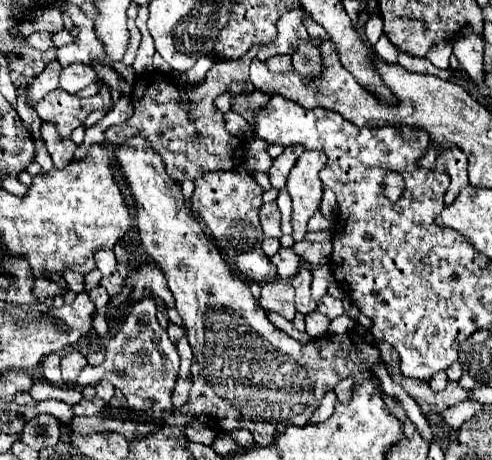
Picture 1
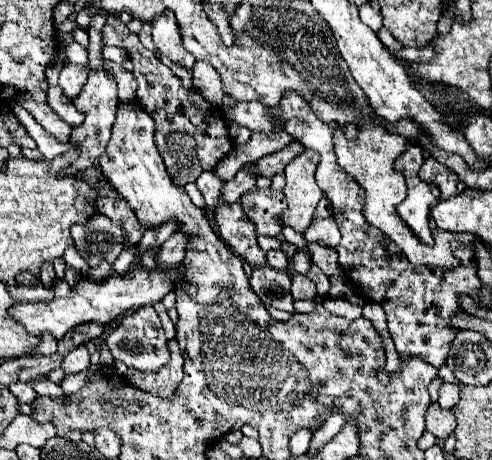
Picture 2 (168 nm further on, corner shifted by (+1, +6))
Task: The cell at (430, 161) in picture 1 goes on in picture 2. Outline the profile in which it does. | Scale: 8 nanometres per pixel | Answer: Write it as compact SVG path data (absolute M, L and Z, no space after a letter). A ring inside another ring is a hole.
M429 156L429 158L423 162L419 176L421 176L423 180L435 184L435 186L441 190L441 198L443 198L443 200L447 200L447 198L451 198L451 196L455 196L455 194L461 194L461 192L467 188L451 168L443 166L443 164L437 162L433 156Z

